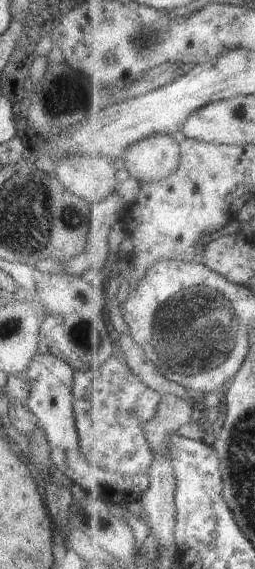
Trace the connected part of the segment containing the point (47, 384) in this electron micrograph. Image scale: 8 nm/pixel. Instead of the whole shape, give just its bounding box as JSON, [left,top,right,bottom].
[23,354,151,510]

